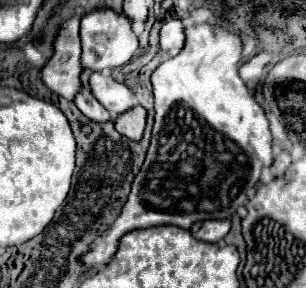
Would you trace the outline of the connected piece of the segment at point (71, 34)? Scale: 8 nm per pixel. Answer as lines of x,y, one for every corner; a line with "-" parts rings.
68,19
54,39
54,57
42,67
42,83
56,95
74,101
80,93
80,19

